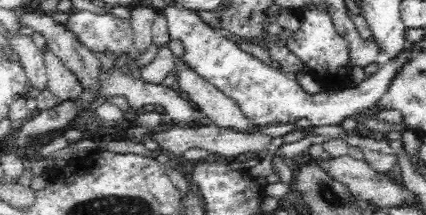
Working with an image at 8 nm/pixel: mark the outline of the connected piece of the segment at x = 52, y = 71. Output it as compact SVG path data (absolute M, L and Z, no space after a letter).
M47 44L41 47L41 51L44 54L47 70L47 89L58 98L58 102L76 100L83 91L80 79L76 77L74 71L68 70L62 64L62 61L50 50Z

